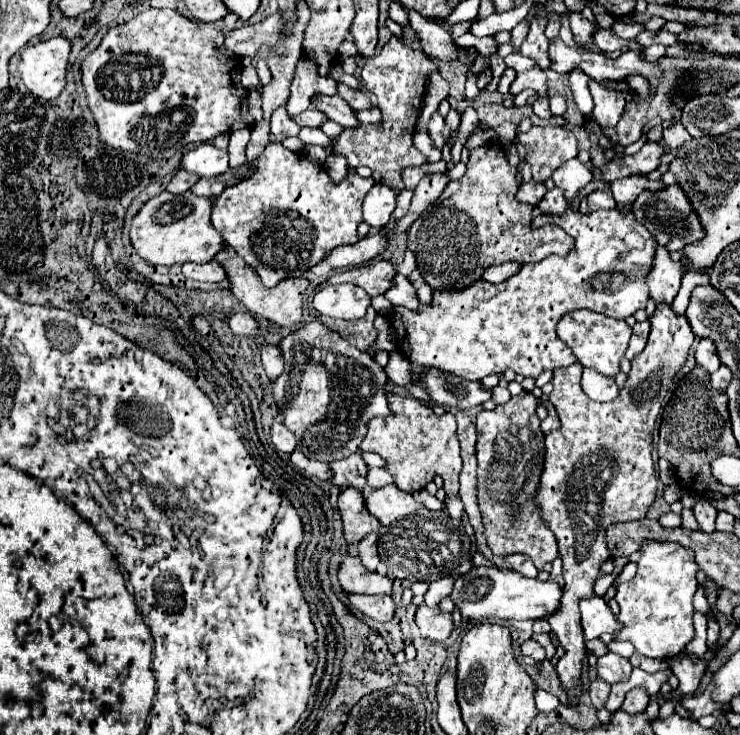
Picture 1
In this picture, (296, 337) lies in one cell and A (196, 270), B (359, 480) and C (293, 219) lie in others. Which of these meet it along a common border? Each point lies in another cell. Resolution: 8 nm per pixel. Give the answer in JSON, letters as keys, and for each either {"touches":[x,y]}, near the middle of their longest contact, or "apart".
{"A":"apart","B":{"touches":[343,458]},"C":"apart"}

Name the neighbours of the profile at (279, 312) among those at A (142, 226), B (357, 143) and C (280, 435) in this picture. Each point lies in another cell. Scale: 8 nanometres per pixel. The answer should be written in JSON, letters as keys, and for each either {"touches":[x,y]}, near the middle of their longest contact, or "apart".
{"A":{"touches":[219,251]},"B":"apart","C":"apart"}

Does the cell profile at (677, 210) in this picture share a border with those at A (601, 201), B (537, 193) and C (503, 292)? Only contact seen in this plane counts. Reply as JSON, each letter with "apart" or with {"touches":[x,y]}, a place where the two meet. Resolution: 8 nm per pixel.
{"A":"apart","B":"apart","C":{"touches":[645,227]}}

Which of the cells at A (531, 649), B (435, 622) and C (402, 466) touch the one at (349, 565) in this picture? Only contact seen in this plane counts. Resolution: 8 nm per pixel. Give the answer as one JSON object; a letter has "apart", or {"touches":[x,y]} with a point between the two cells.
{"A":"apart","B":"apart","C":"apart"}

